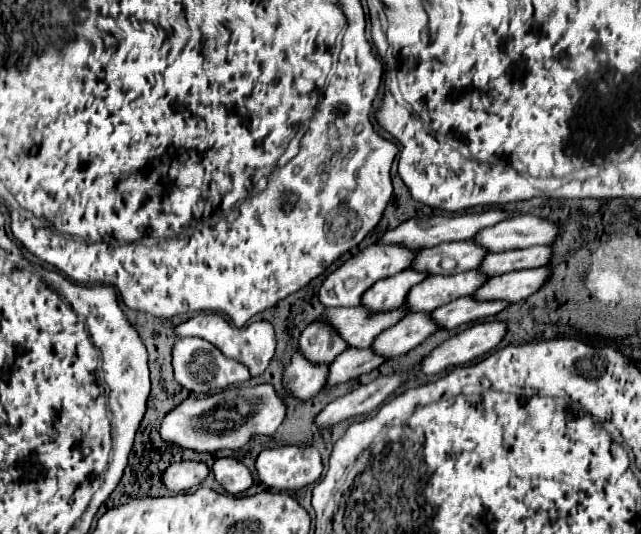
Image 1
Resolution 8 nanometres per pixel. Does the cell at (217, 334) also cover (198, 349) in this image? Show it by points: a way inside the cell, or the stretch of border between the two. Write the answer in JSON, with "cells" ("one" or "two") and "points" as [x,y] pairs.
{"cells":"two","points":[[178,338],[198,337],[199,339],[209,341],[209,343],[218,347],[225,357],[236,359],[247,365],[252,378]]}

